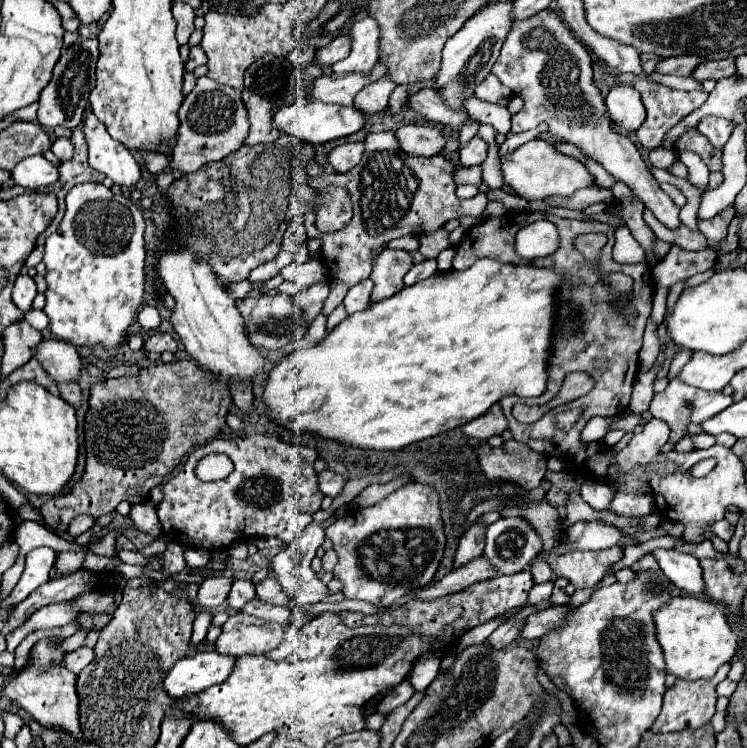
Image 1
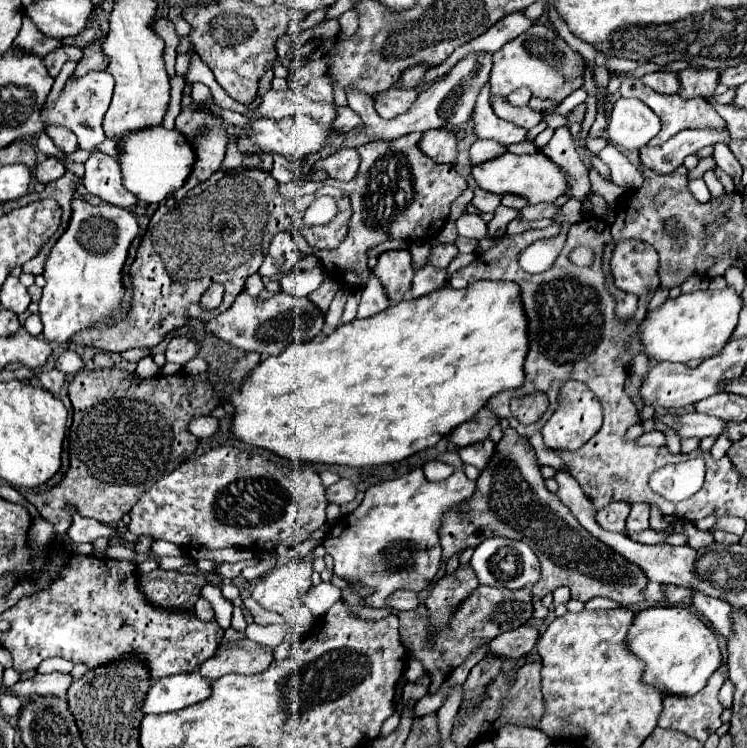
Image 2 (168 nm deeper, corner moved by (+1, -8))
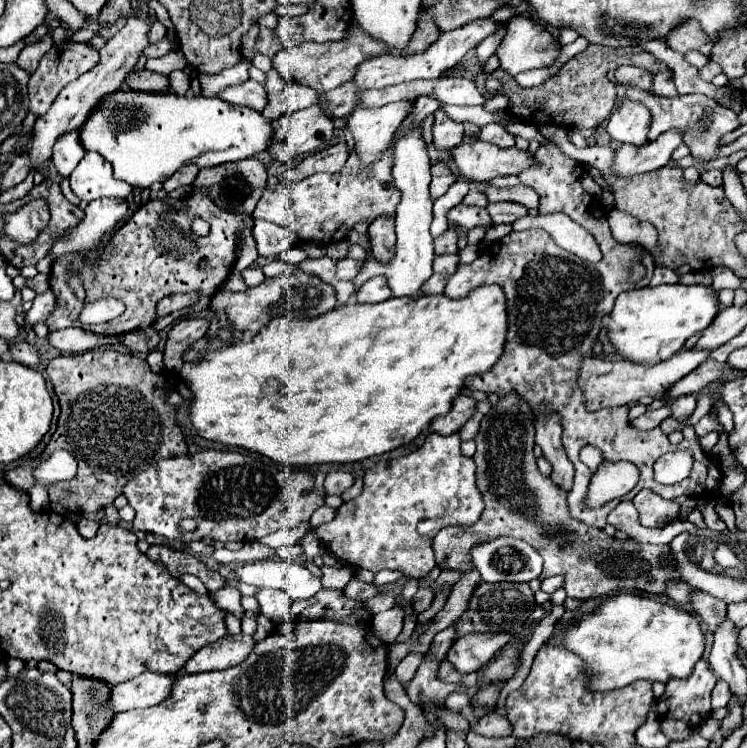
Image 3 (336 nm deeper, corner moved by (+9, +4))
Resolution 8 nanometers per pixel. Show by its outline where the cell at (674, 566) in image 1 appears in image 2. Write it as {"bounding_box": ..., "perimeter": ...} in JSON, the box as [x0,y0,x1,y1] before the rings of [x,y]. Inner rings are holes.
{"bounding_box":[692,590,730,638],"perimeter":[[[692,590],[692,608],[700,612],[704,618],[708,618],[718,634],[724,638],[730,636],[730,604],[724,600],[716,600],[712,596],[706,596],[704,592]]]}

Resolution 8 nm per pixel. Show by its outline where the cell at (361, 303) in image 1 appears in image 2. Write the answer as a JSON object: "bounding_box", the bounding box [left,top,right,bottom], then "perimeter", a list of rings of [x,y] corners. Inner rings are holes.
{"bounding_box":[356,276,388,318],"perimeter":[[[370,276],[364,292],[362,292],[362,298],[360,298],[360,304],[358,304],[358,316],[356,318],[370,318],[382,310],[388,308],[388,298],[386,298],[386,292],[382,288],[382,284],[378,282],[376,276]]]}

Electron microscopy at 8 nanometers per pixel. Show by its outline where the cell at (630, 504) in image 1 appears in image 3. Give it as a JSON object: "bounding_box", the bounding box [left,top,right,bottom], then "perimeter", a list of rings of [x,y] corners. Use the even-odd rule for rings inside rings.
{"bounding_box":[632,490,680,528],"perimeter":[[[640,490],[632,502],[640,512],[640,522],[646,528],[664,528],[666,524],[678,520],[680,514],[680,504],[674,500],[664,500],[652,490]]]}

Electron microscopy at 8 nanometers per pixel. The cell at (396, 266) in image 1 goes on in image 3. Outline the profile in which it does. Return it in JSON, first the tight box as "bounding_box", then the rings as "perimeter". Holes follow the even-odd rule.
{"bounding_box":[368,216,396,262],"perimeter":[[[378,216],[368,228],[372,236],[372,252],[374,258],[380,262],[390,262],[394,256],[394,244],[396,244],[396,232],[394,232],[394,216]]]}

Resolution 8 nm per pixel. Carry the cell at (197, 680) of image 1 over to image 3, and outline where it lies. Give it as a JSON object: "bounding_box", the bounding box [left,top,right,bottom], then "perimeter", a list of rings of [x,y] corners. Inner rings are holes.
{"bounding_box":[106,672,174,714],"perimeter":[[[144,672],[132,680],[112,686],[112,694],[106,702],[106,708],[114,714],[134,708],[150,708],[154,704],[160,704],[170,694],[172,682],[174,676]]]}

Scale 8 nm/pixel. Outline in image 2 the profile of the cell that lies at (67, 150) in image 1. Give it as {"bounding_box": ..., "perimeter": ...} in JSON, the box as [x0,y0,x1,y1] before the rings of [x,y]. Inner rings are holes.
{"bounding_box":[34,156,66,182],"perimeter":[[[48,156],[48,158],[44,158],[44,160],[38,164],[38,168],[34,170],[34,176],[36,176],[36,180],[40,180],[40,182],[52,182],[52,180],[62,178],[64,172],[66,172],[64,164],[62,164],[58,158]]]}

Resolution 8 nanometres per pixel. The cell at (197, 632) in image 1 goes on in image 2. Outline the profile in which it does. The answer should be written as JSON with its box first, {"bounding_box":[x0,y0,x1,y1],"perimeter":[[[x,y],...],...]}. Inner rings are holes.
{"bounding_box":[194,598,214,620],"perimeter":[[[200,598],[200,600],[196,602],[194,614],[198,616],[198,620],[214,620],[214,610],[212,610],[210,602],[208,602],[208,600],[204,600],[204,598]]]}

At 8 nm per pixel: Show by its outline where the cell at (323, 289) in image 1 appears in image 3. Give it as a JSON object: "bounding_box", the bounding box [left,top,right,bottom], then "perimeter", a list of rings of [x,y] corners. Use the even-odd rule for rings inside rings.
{"bounding_box":[298,256,336,282],"perimeter":[[[322,256],[322,258],[306,258],[304,262],[298,264],[300,270],[304,272],[310,272],[318,278],[322,278],[324,282],[330,282],[336,274],[336,260],[328,258],[328,256]]]}

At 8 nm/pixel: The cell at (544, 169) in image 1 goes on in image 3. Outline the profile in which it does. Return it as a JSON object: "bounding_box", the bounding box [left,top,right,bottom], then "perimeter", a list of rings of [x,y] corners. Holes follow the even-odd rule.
{"bounding_box":[448,140,534,182],"perimeter":[[[472,140],[448,150],[460,174],[470,182],[488,182],[496,176],[520,174],[522,170],[534,166],[530,152],[518,148],[498,148],[494,144]]]}

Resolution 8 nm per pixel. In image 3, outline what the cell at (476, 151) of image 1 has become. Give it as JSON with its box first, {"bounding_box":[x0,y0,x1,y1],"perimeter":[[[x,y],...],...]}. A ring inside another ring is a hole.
{"bounding_box":[480,124,514,148],"perimeter":[[[486,124],[480,128],[480,140],[492,142],[500,148],[512,148],[514,146],[514,136],[508,134],[508,130],[502,124]]]}

